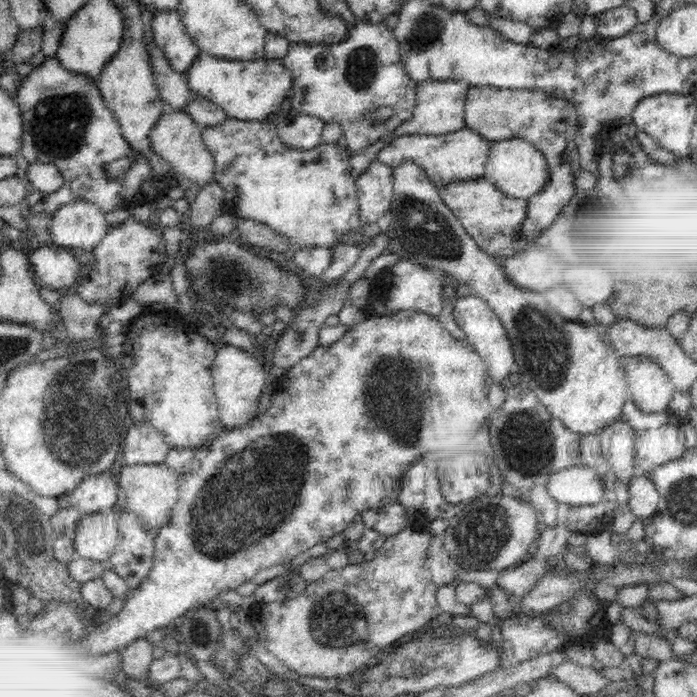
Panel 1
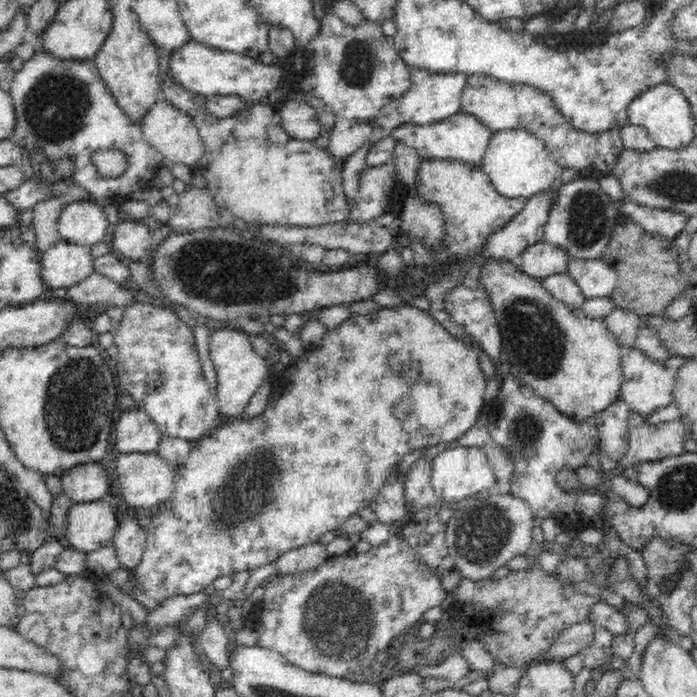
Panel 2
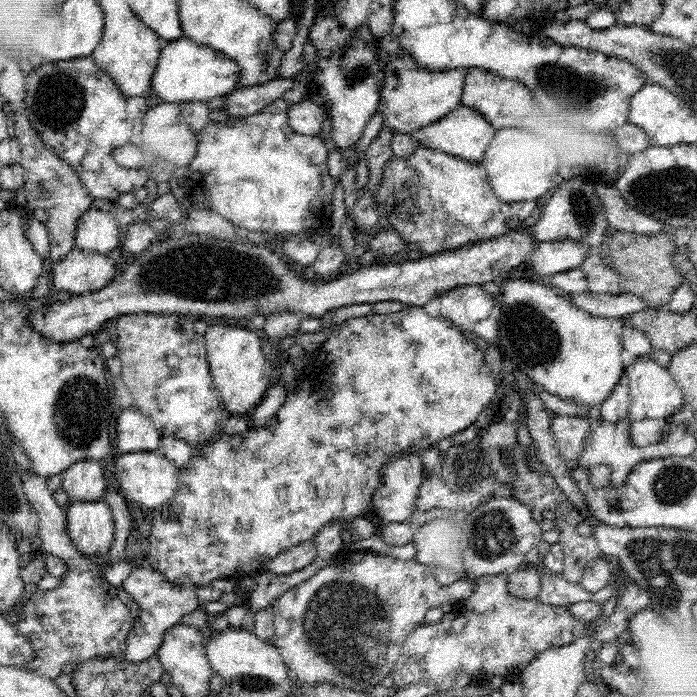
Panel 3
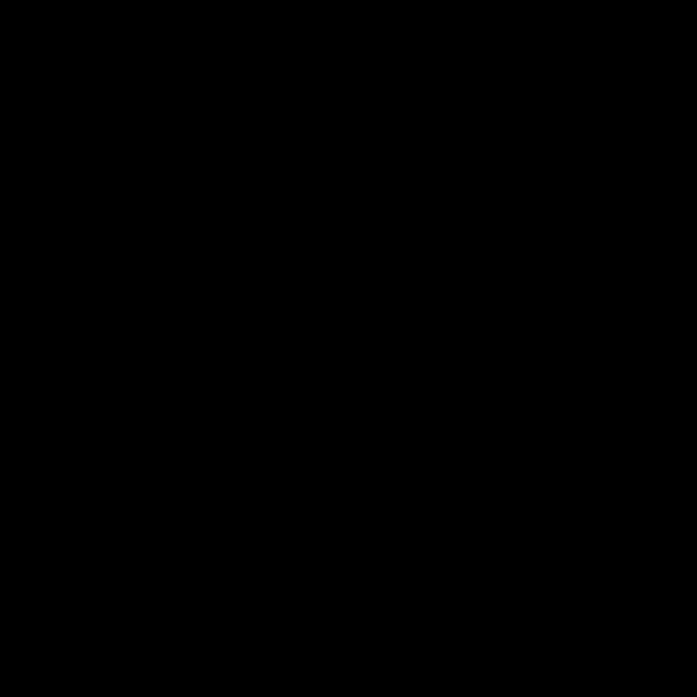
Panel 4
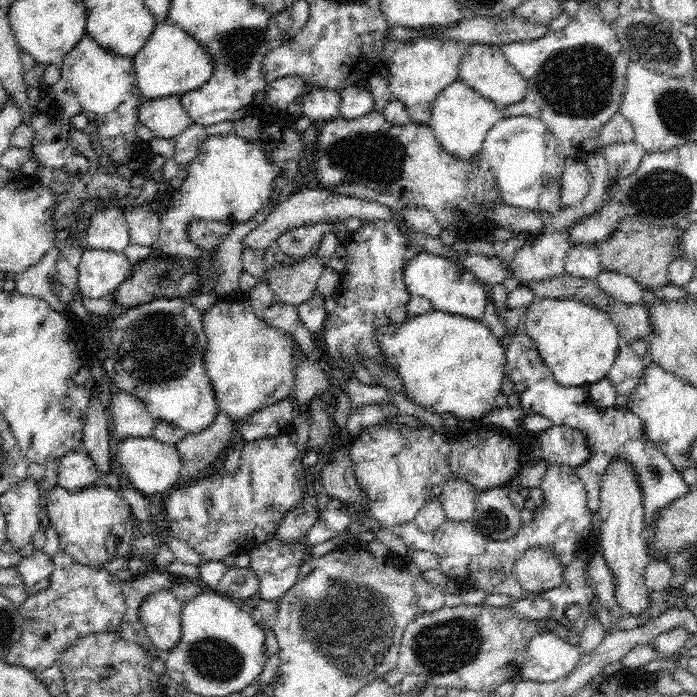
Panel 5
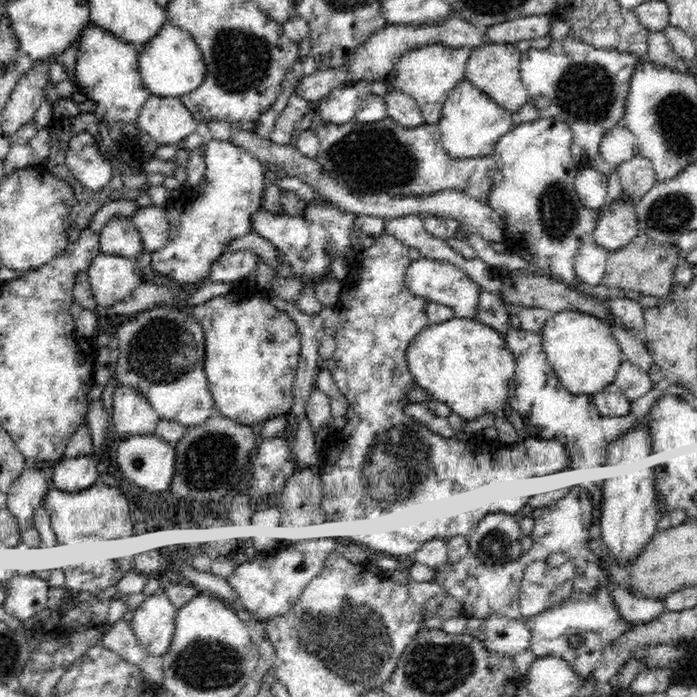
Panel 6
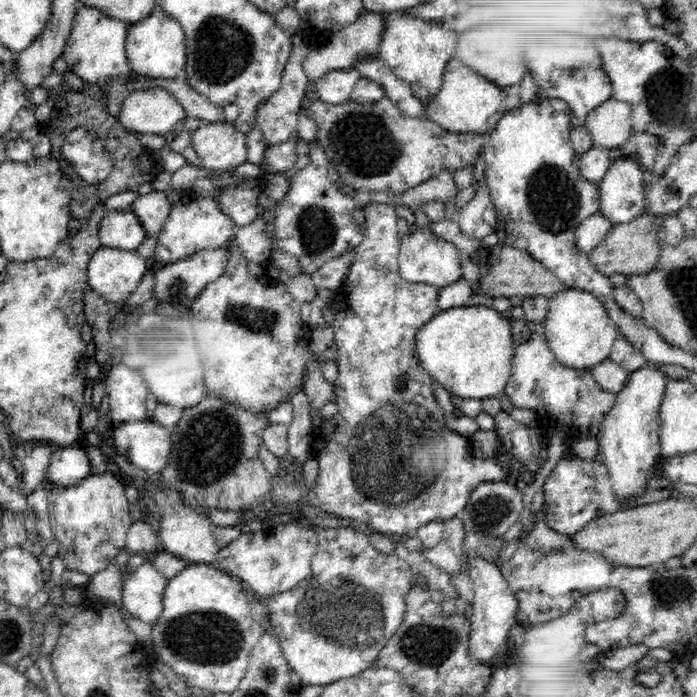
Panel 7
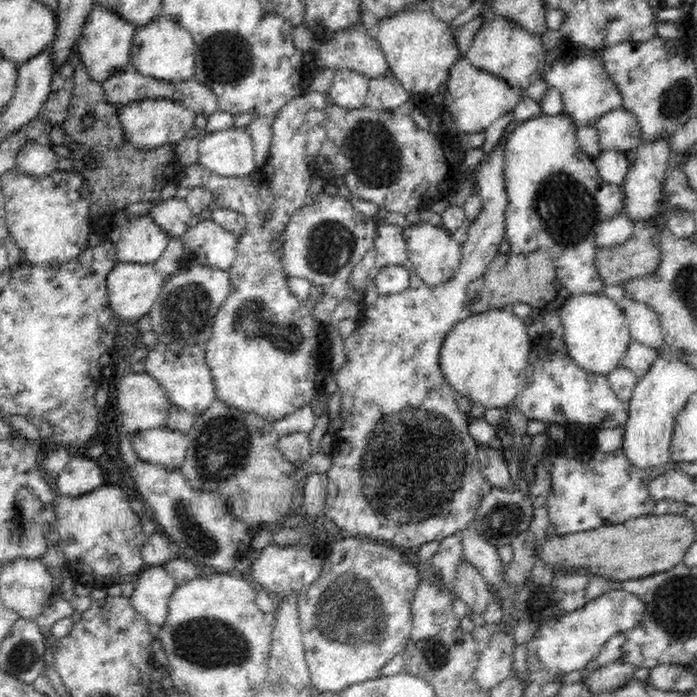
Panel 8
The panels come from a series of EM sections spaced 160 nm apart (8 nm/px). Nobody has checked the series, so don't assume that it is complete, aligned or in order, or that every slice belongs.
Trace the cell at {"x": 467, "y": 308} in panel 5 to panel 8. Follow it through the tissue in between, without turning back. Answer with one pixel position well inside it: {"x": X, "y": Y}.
{"x": 435, "y": 256}

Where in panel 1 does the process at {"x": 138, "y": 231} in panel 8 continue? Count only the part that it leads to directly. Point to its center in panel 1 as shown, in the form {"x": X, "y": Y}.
{"x": 80, "y": 227}

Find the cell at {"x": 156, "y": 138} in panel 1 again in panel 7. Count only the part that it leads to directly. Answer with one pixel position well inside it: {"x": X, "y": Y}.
{"x": 153, "y": 112}

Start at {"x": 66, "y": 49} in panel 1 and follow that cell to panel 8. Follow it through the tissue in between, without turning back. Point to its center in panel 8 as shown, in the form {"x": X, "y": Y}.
{"x": 20, "y": 27}

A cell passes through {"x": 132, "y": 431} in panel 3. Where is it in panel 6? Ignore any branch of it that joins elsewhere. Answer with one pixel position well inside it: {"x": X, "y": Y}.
{"x": 131, "y": 414}

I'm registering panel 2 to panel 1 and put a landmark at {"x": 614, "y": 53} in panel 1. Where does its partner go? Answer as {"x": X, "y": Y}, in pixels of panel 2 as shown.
{"x": 613, "y": 51}

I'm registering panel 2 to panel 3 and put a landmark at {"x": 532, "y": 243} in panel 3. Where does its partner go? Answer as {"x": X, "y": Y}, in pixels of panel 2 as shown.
{"x": 529, "y": 240}

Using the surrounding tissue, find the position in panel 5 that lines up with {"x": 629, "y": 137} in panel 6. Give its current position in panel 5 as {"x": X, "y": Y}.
{"x": 621, "y": 120}

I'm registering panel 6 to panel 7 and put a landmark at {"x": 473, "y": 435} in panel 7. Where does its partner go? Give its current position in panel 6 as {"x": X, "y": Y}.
{"x": 475, "y": 446}

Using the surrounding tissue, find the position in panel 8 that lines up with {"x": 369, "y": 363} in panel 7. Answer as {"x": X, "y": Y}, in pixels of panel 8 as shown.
{"x": 383, "y": 376}

